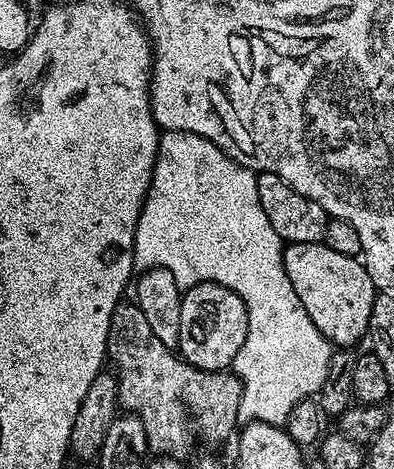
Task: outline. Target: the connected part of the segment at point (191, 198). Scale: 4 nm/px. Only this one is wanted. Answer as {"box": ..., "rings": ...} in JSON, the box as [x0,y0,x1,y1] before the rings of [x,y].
{"box":[135,132,333,426],"rings":[[[163,132],[160,135],[159,153],[155,159],[153,178],[151,179],[147,196],[143,200],[143,209],[137,218],[137,226],[135,227],[136,265],[143,270],[148,268],[169,270],[169,274],[173,274],[173,278],[177,281],[177,286],[180,290],[186,290],[198,284],[220,284],[229,290],[233,290],[233,294],[237,294],[237,298],[241,298],[241,302],[245,302],[247,307],[245,346],[241,346],[241,350],[237,354],[233,365],[235,375],[243,383],[239,419],[243,422],[258,422],[263,426],[286,425],[289,418],[289,410],[293,410],[293,406],[297,406],[297,402],[310,400],[319,393],[321,386],[325,382],[325,370],[329,370],[329,358],[333,351],[333,345],[321,334],[321,330],[317,330],[317,326],[313,326],[309,314],[305,314],[305,306],[301,306],[301,298],[297,298],[297,294],[293,290],[293,282],[289,282],[289,274],[285,274],[285,266],[283,265],[284,247],[284,240],[279,237],[277,230],[273,230],[265,210],[261,210],[261,198],[257,198],[256,173],[245,166],[241,166],[233,158],[226,156],[209,138],[201,138],[192,132]]]}

